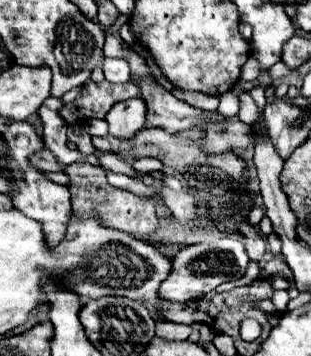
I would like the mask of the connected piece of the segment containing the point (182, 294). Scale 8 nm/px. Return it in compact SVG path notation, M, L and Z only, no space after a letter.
M205 231L201 233L193 243L185 245L175 257L173 257L173 269L169 279L163 281L159 289L159 297L171 299L173 303L187 303L187 299L195 299L199 295L205 295L207 291L213 291L221 283L227 283L231 279L241 279L245 275L249 257L245 253L243 241L225 235L219 231Z

